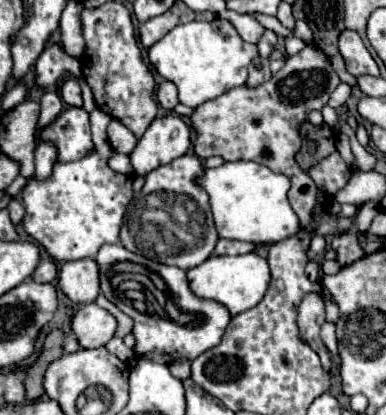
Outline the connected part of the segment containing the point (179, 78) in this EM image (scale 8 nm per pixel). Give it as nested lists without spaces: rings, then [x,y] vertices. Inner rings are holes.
[[[216,18],[214,22],[188,22],[176,26],[150,48],[150,64],[164,80],[176,84],[180,102],[190,108],[214,100],[230,88],[246,84],[248,64],[254,56],[258,56],[256,44],[246,44],[236,36],[234,26],[222,18]]]

